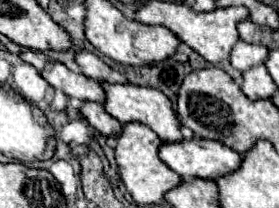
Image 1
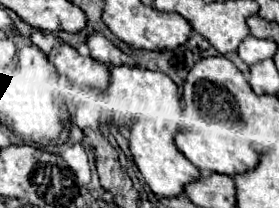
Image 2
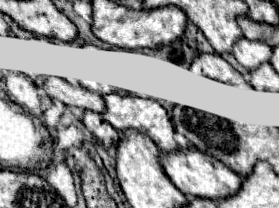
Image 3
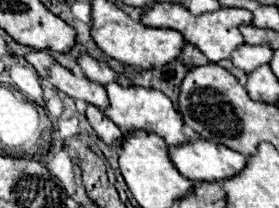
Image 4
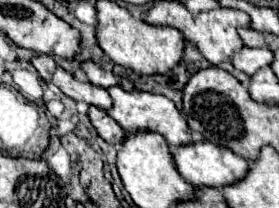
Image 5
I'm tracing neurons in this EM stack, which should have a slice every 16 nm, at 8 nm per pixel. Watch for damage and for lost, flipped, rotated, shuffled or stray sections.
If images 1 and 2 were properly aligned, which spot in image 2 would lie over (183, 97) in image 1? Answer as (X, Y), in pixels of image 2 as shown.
(190, 83)

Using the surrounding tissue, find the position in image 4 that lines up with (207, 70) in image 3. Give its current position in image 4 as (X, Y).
(200, 81)

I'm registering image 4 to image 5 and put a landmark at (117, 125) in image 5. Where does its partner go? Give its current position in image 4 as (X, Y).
(117, 128)

